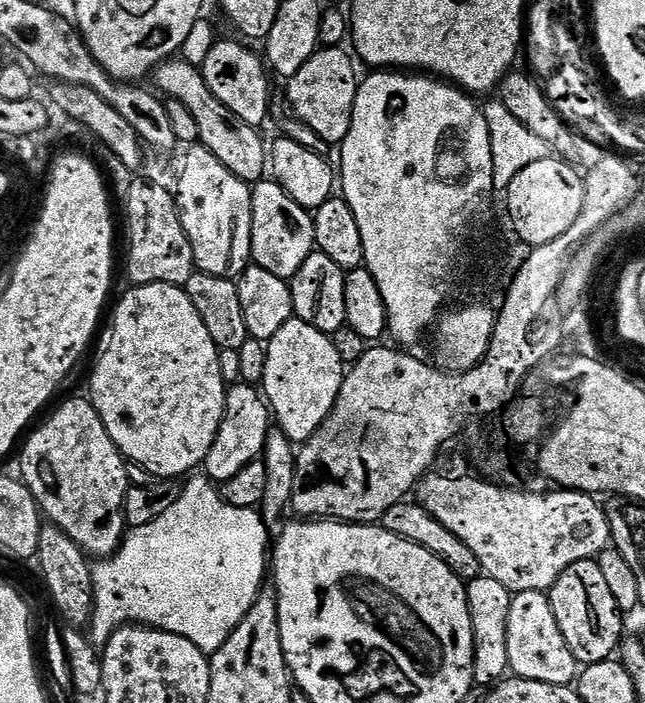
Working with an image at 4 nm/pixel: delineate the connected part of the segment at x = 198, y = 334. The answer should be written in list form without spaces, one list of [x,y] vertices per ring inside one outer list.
[[[142,284],[129,289],[112,316],[108,345],[92,372],[90,399],[125,461],[144,467],[155,478],[187,477],[210,454],[224,417],[226,383],[219,369],[220,350],[183,287]]]

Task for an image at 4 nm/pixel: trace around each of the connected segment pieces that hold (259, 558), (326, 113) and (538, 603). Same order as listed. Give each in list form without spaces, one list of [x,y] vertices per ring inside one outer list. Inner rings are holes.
[[[203,474],[193,475],[188,482],[188,485],[185,483],[181,487],[180,497],[174,502],[174,506],[170,510],[166,510],[164,514],[159,515],[149,525],[138,526],[137,528],[129,527],[124,533],[123,540],[120,541],[120,547],[111,556],[97,559],[92,564],[90,639],[93,645],[103,646],[112,637],[114,630],[118,630],[123,624],[142,624],[150,628],[161,628],[164,632],[178,634],[182,638],[190,638],[190,642],[194,642],[194,646],[198,646],[198,650],[211,654],[217,652],[222,646],[222,642],[226,642],[226,638],[230,638],[230,634],[234,634],[238,622],[242,622],[242,618],[246,618],[250,606],[254,606],[260,589],[266,582],[264,580],[264,572],[266,576],[266,555],[270,544],[270,534],[264,525],[264,517],[255,508],[230,506],[221,498],[219,487]]]
[[[321,47],[309,58],[306,66],[302,66],[302,70],[298,70],[298,74],[294,74],[287,81],[289,100],[287,103],[290,108],[292,103],[291,111],[303,124],[310,126],[314,134],[318,134],[333,146],[339,145],[350,130],[358,83],[357,61],[351,55],[348,57],[344,51],[343,47]]]
[[[517,592],[510,602],[510,618],[506,622],[506,650],[509,669],[519,679],[546,682],[569,687],[578,676],[578,661],[566,646],[552,603],[542,592]]]

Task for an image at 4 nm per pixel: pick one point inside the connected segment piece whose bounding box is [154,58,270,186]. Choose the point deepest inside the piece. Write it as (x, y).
(238, 146)

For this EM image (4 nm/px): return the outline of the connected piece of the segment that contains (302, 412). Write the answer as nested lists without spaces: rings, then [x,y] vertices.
[[[295,318],[288,320],[272,340],[267,342],[266,374],[262,385],[262,395],[268,402],[275,423],[290,438],[292,443],[303,445],[315,432],[320,431],[324,419],[332,413],[338,394],[342,390],[342,382],[346,375],[346,365],[335,350],[331,335],[319,332],[314,326]]]

